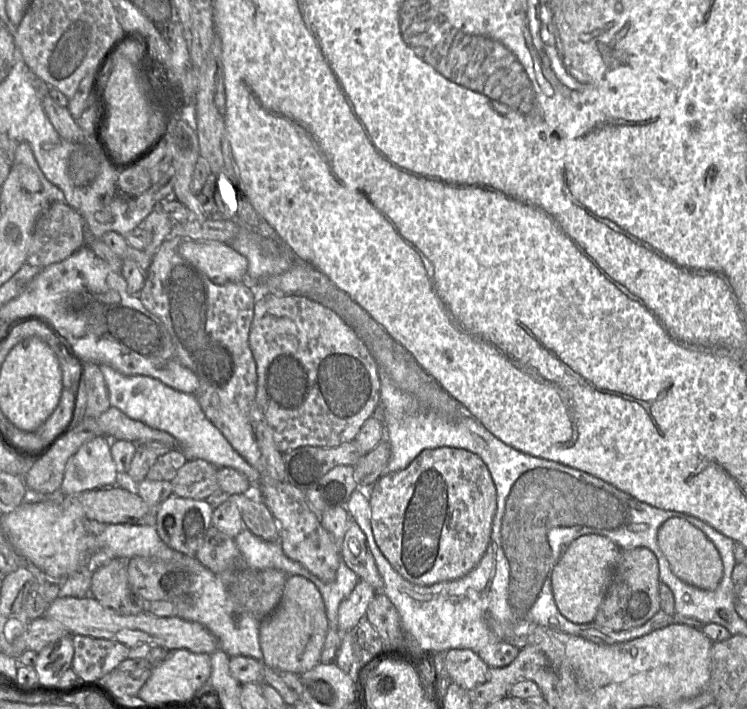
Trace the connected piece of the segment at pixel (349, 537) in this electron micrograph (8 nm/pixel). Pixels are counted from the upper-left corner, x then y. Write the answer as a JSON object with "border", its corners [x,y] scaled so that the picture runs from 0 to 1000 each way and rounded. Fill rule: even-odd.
{"border":[[[470,735],[456,770],[458,791],[503,835],[513,836],[514,822],[495,777],[491,760],[477,736]]]}

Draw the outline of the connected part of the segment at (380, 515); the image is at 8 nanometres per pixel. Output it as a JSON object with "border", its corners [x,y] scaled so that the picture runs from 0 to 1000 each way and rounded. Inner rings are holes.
{"border":[[[589,630],[566,636],[537,664],[513,670],[498,687],[495,712],[501,760],[523,798],[548,821],[576,827],[614,817],[641,794],[657,760],[665,693],[640,642],[618,632]]]}

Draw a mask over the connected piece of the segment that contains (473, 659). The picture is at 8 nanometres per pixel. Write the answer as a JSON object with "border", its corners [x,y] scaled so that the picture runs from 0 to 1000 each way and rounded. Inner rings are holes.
{"border":[[[602,915],[593,922],[593,934],[604,961],[624,973],[651,961],[655,939],[629,915]]]}

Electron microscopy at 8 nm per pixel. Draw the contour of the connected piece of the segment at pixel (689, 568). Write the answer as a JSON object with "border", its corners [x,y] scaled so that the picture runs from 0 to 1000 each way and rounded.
{"border":[[[914,731],[893,732],[882,745],[880,763],[900,807],[913,819],[942,832],[957,832],[968,812],[968,793],[954,764],[930,740]]]}

